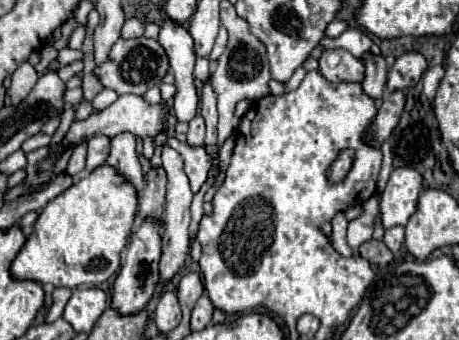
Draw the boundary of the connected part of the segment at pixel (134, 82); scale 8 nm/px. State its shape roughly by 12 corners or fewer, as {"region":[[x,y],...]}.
{"region":[[119,39],[93,75],[143,95],[169,71],[155,39]]}

